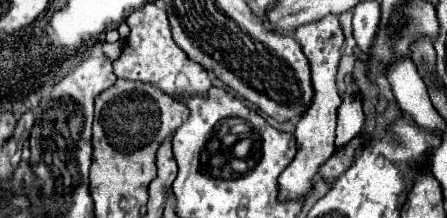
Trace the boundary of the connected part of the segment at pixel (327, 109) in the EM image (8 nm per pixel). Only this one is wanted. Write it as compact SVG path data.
M324 16L318 22L306 24L306 26L302 26L302 30L296 32L296 40L300 42L300 46L310 62L310 68L312 68L314 96L312 96L308 110L300 116L300 120L296 124L296 132L294 132L296 146L298 146L296 158L288 164L288 168L278 178L280 200L300 198L312 190L312 182L314 182L314 176L316 176L320 164L324 164L324 160L328 160L328 156L332 156L334 132L336 132L336 108L342 102L338 86L336 86L338 66L340 66L342 48L344 48L344 32L342 32L340 20L336 16Z

